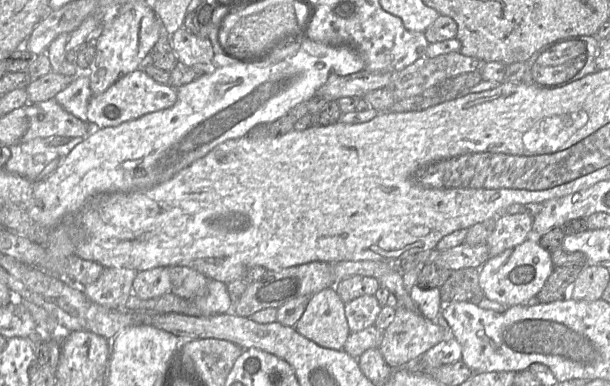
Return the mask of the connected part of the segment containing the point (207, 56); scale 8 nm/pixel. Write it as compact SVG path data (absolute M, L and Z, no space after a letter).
M184 27L171 35L171 45L183 67L211 64L215 55L209 39L201 39Z

